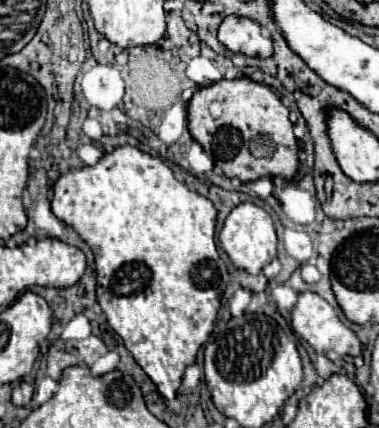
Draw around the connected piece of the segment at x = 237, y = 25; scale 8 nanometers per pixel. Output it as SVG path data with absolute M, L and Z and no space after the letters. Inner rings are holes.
M226 16L218 26L218 40L232 52L256 58L272 56L272 40L262 34L254 20L244 16Z

